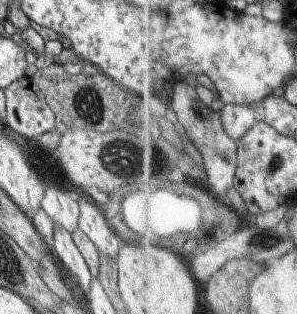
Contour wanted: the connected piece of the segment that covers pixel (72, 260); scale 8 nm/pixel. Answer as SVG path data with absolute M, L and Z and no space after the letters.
M53 224L53 239L52 253L58 262L62 262L68 268L71 274L78 278L78 284L84 293L89 292L93 281L90 269L78 250L72 235L66 228Z

